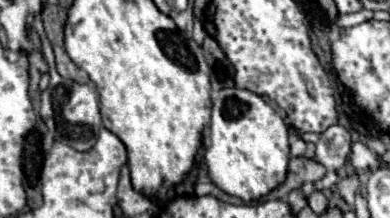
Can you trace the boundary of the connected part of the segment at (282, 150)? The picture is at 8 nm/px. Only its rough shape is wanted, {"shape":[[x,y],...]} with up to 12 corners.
{"shape":[[214,96],[210,180],[244,202],[286,180],[288,124],[262,96]]}

